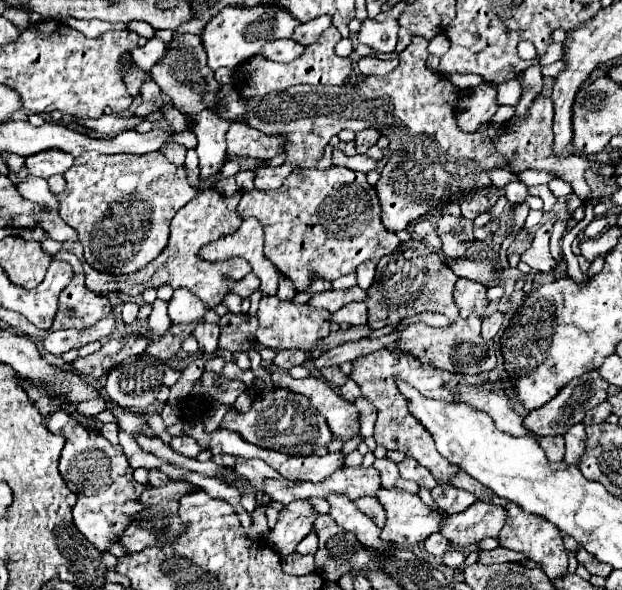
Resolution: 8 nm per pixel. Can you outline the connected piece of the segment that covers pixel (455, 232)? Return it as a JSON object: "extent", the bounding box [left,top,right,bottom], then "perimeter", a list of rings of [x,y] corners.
{"extent":[436,215,476,257],"perimeter":[[[442,215],[438,219],[436,227],[438,235],[442,237],[444,243],[444,253],[448,257],[464,257],[470,245],[476,241],[474,237],[474,225],[470,219],[464,217],[454,217],[454,215]]]}

